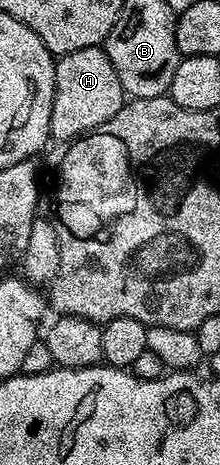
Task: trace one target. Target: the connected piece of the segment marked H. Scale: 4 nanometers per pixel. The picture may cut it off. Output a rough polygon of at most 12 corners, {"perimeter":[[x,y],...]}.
{"perimeter":[[102,47],[55,62],[51,140],[109,122],[125,102]]}

